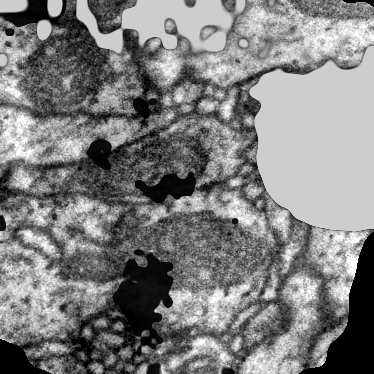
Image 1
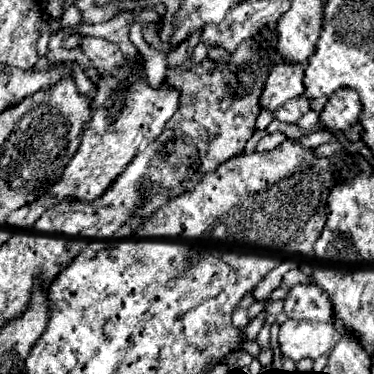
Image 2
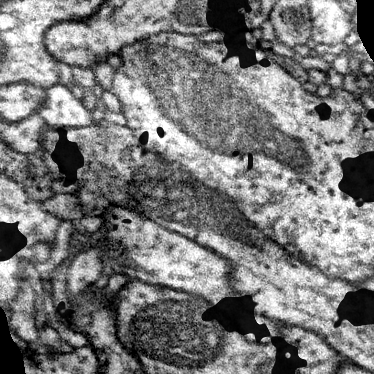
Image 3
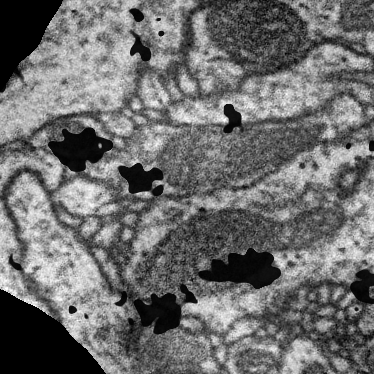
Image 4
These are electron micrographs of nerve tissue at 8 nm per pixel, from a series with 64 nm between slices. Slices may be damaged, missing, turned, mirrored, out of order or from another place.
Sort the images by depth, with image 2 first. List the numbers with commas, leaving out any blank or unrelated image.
2, 3, 4, 1

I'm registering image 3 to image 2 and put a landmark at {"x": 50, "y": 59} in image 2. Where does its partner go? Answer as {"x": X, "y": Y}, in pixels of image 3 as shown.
{"x": 89, "y": 338}

